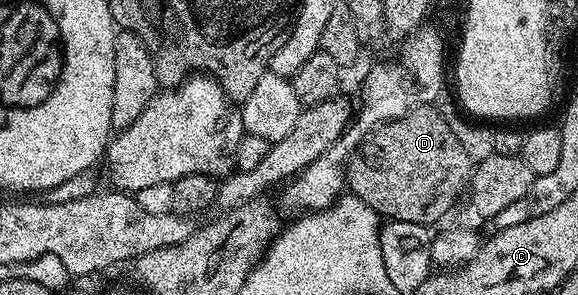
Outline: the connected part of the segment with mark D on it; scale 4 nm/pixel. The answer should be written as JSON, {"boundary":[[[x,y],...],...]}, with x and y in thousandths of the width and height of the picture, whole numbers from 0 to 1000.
{"boundary":[[[727,363],[711,373],[694,403],[685,410],[671,410],[668,424],[657,424],[647,451],[637,461],[635,475],[600,536],[597,549],[597,627],[604,644],[606,664],[625,675],[631,688],[638,688],[638,702],[645,702],[657,739],[675,742],[678,749],[699,749],[701,756],[728,756],[740,769],[751,766],[751,749],[760,749],[780,705],[787,695],[787,678],[794,664],[803,664],[804,644],[810,637],[818,583],[818,549],[811,525],[804,519],[791,461],[784,458],[784,424],[775,400],[768,397],[765,380],[753,363]]]}

